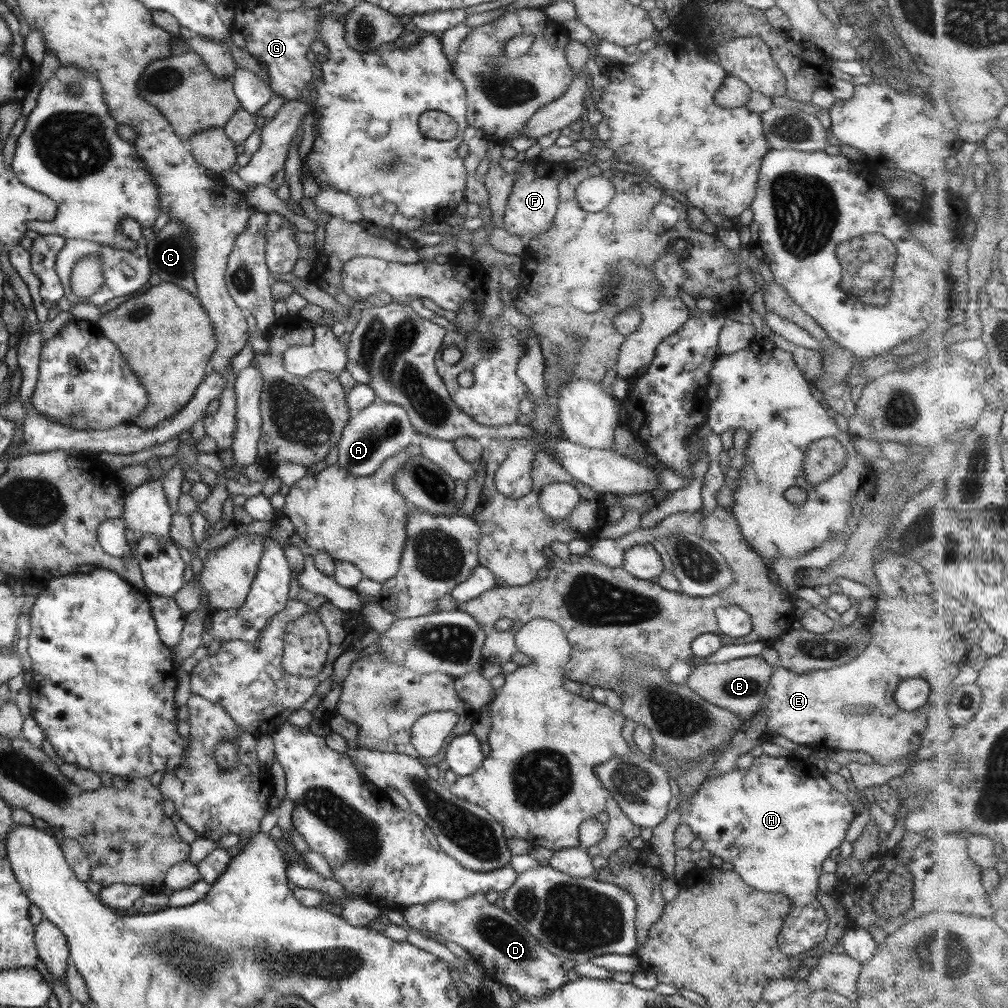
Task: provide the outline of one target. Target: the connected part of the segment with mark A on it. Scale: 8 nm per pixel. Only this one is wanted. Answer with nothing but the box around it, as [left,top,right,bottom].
[336,397,416,476]

